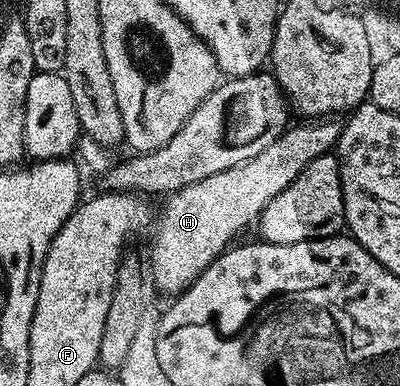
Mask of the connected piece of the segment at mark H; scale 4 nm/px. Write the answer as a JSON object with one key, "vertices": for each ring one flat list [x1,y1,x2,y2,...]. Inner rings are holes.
{"vertices":[[322,117,317,121,298,122,302,123,296,124,295,122,287,126,286,132,276,137,272,145,267,145,263,151,256,153,256,157,240,165,232,165,232,169,224,169,224,173,212,173,212,177,204,177,204,181,184,185,179,191,169,192,165,196,166,204,162,207,162,216,159,219,157,216,156,226,153,228,153,231,155,230,154,244,150,247,150,263,148,259,148,275,153,286,155,283,160,290,167,291,170,297,185,291,206,272,208,265,212,265,222,256,222,252,239,238,237,235,249,223,251,226,257,220,262,210,268,205,268,201,276,197,276,193,288,189,288,185,292,185,292,181,296,181,298,174,309,163,316,161,316,157,329,155,337,148,338,138,342,135,343,124,341,122,330,117]]}

